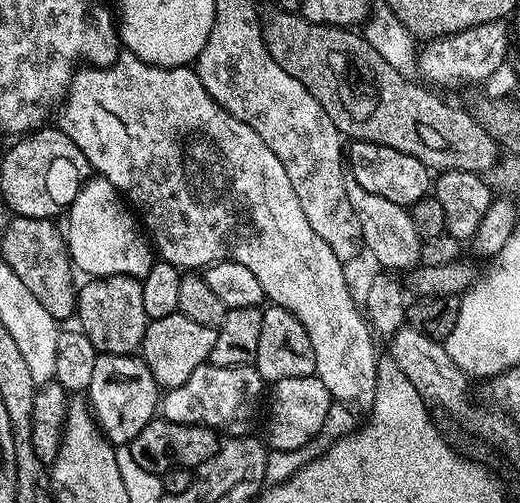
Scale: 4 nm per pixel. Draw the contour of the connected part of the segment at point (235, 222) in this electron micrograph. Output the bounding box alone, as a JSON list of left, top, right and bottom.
[57,50,381,410]

